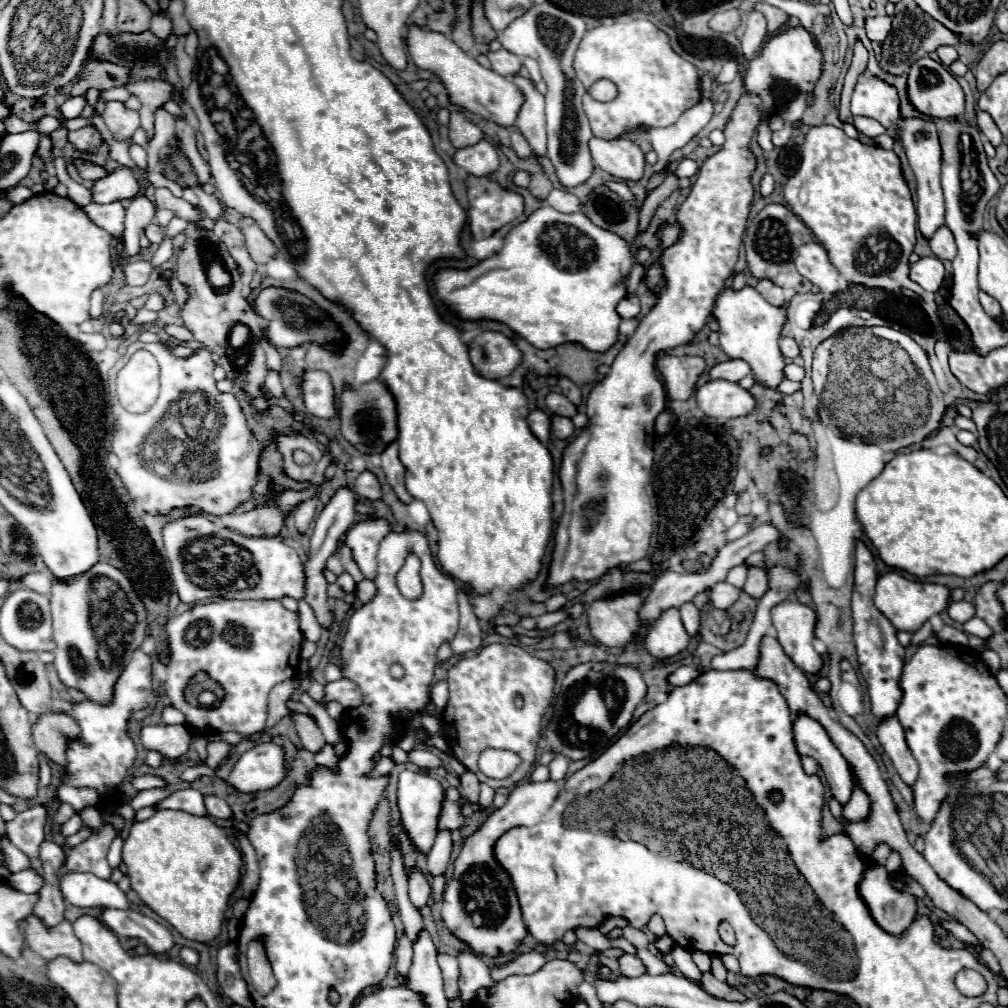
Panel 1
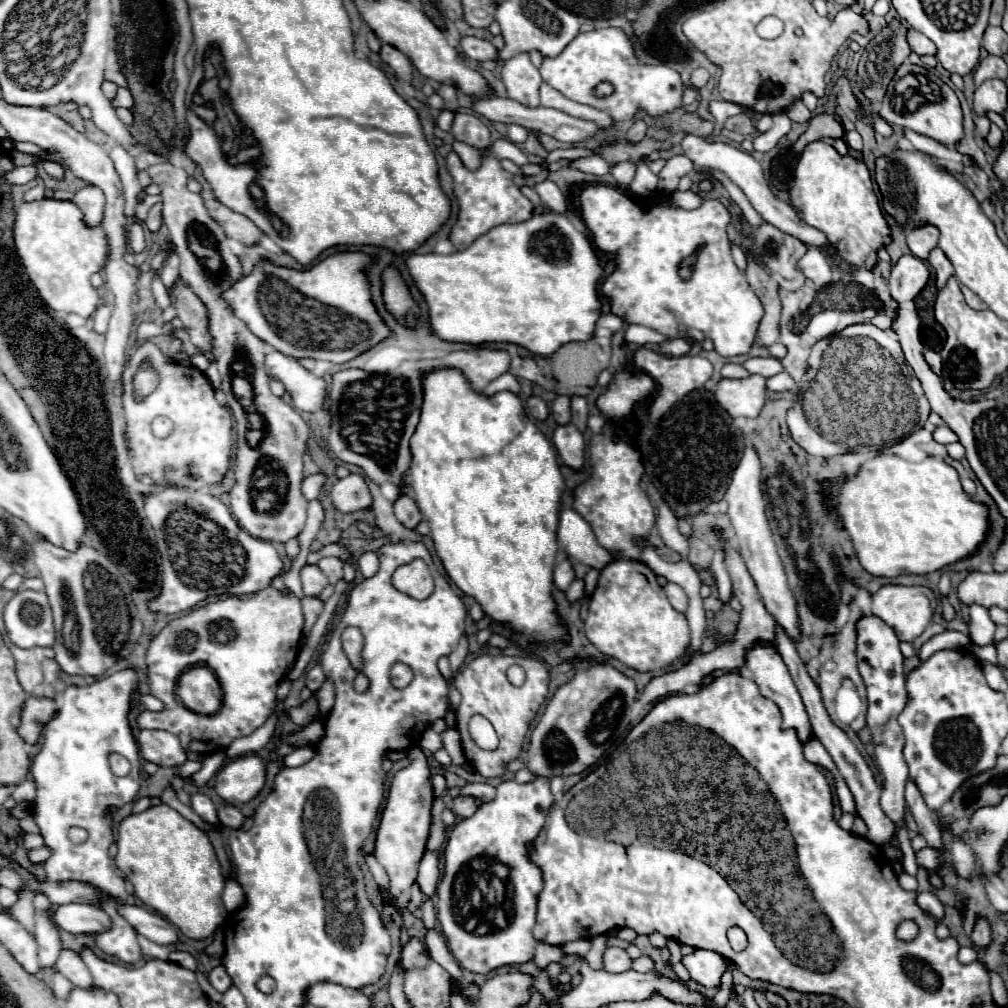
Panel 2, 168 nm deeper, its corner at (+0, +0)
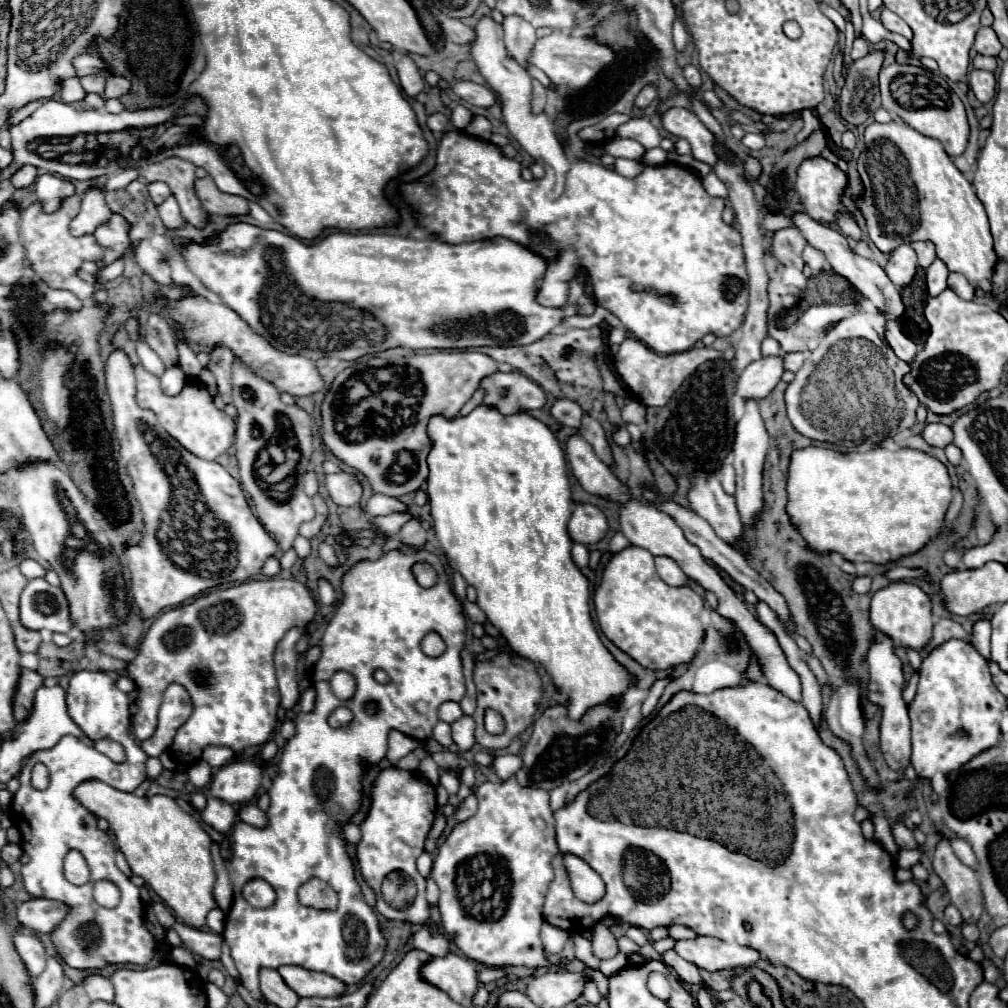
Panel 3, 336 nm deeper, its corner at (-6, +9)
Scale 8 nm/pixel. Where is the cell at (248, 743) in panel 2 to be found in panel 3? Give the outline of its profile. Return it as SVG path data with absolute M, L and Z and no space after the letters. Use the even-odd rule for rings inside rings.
M206 747L202 753L202 759L206 763L210 763L212 767L222 767L226 765L232 757L236 755L236 751L232 751L230 747Z

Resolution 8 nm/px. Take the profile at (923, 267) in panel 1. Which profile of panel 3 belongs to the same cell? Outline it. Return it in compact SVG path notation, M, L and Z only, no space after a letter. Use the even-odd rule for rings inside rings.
M900 245L892 251L888 265L884 267L888 277L892 279L892 283L900 289L908 287L910 281L914 279L916 271L918 271L918 259L916 259L916 251L912 251L910 245Z

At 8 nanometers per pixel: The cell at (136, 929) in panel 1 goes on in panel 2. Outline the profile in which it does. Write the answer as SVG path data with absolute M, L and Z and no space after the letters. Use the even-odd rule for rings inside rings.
M62 904L52 910L52 922L58 930L70 934L102 932L110 926L108 916L90 904Z

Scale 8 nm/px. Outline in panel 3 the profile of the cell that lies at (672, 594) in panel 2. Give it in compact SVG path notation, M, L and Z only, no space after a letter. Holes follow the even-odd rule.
M656 557L656 571L662 577L662 581L666 581L672 587L688 585L688 577L684 575L684 571L680 571L680 567L668 557Z

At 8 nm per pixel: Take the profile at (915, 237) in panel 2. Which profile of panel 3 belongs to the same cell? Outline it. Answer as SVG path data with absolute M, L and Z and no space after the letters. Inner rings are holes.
M912 241L910 247L918 253L920 267L928 267L936 259L936 249L932 241Z

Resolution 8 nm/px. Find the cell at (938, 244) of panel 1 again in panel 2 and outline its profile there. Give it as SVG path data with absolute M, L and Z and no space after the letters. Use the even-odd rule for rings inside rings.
M936 248L936 250L932 250L932 252L930 252L928 262L930 262L930 266L934 268L936 288L938 288L938 290L942 290L942 288L944 288L944 284L946 284L946 280L954 274L954 268L952 268L952 264L948 262L948 258L944 256L944 252L942 252L940 248Z

